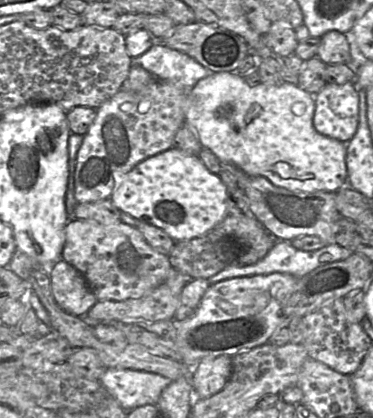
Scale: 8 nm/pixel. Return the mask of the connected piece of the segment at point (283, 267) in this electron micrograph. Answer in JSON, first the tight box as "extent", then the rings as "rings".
{"extent":[208,240,352,285],"rings":[[[277,240],[264,258],[247,265],[231,263],[209,277],[208,282],[211,285],[229,278],[275,272],[300,278],[321,265],[345,260],[352,253],[336,242],[318,250],[304,251],[293,247],[288,240]]]}

